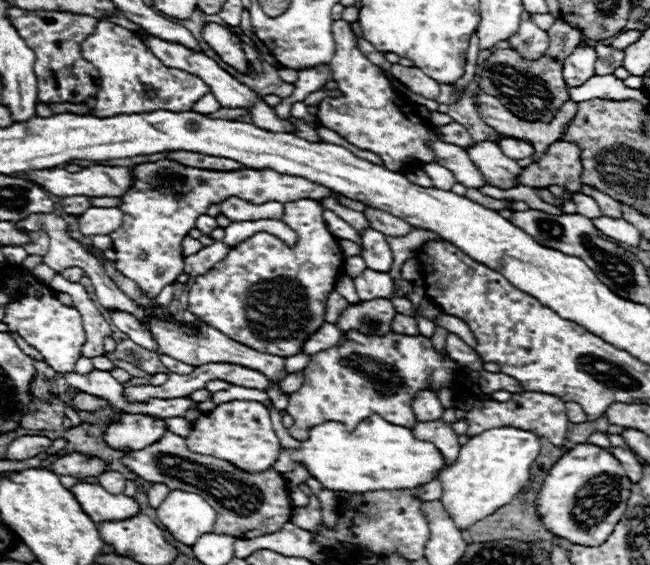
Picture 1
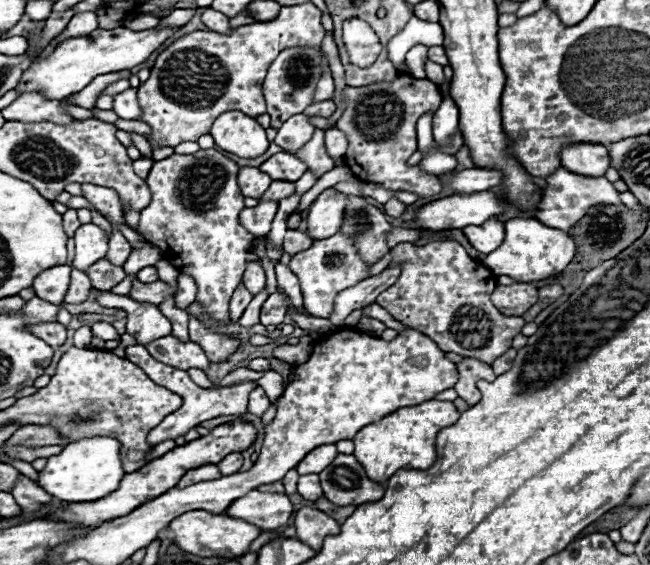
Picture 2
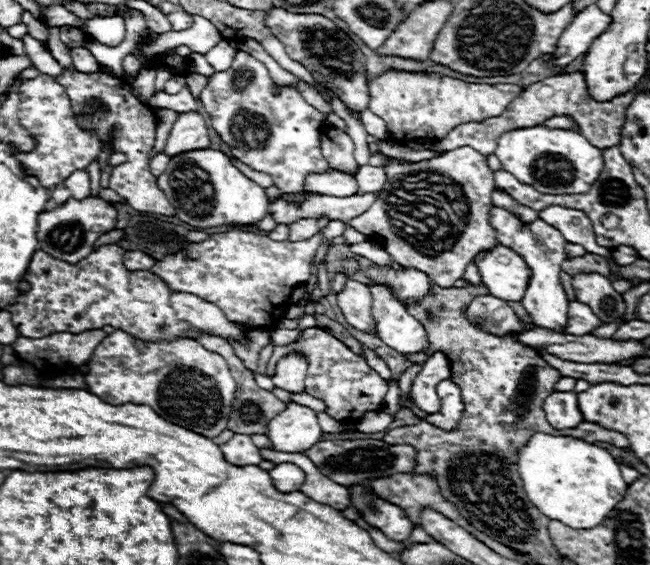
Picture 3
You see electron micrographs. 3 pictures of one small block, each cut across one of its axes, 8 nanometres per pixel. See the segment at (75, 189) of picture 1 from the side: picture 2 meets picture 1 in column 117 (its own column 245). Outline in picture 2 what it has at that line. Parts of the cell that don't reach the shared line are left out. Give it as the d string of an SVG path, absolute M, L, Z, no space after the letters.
M244 166L238 172L238 186L240 186L242 194L248 198L260 198L262 192L266 192L266 188L270 184L272 184L272 178L268 174L264 174L260 168Z

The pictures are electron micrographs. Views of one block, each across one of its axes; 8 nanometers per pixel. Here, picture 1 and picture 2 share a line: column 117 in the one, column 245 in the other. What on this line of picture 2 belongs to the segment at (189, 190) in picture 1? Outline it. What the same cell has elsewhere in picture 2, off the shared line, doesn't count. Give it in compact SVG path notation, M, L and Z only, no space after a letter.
M214 148L198 150L196 154L172 154L154 162L146 178L152 200L140 212L136 226L146 242L162 250L170 264L196 280L196 300L220 324L230 320L226 316L228 304L238 282L242 282L246 252L250 252L254 238L238 222L238 214L244 208L244 196L236 182L238 170L236 162Z

